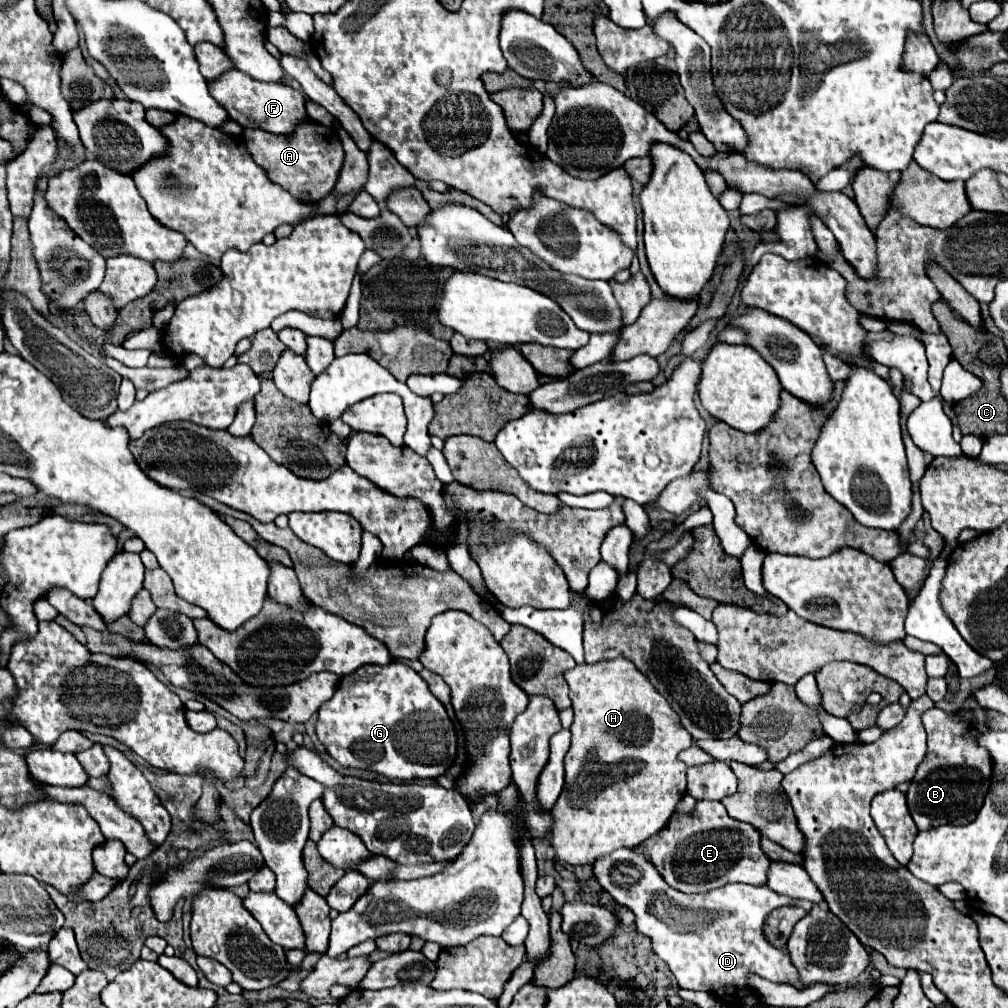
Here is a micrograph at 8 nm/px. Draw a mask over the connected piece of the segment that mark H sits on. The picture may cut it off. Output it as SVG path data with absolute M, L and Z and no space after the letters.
M611 658L611 660L601 660L601 662L595 662L595 664L577 664L575 668L567 670L565 674L565 682L569 684L569 698L573 702L573 712L575 712L575 718L573 718L573 724L571 724L571 750L567 752L565 756L565 788L553 808L553 818L555 818L555 824L553 824L553 830L551 830L551 844L555 848L555 854L559 856L561 862L565 864L591 864L595 862L601 854L609 854L617 848L631 848L631 846L637 846L641 844L645 838L653 836L657 830L661 830L661 826L665 826L665 822L669 822L677 802L685 796L685 770L687 770L687 764L679 760L679 752L689 748L693 744L693 738L691 734L681 726L679 722L679 716L675 714L675 710L671 710L669 702L653 688L653 684L645 678L645 674L641 674L635 664L629 660L629 658Z

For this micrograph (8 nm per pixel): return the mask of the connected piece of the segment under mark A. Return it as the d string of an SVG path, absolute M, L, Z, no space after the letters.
M315 122L299 124L291 136L277 136L265 130L243 130L243 136L255 162L267 170L271 180L275 180L297 200L319 202L333 190L345 156L341 140L333 128L329 128L329 140L319 134L319 124Z

